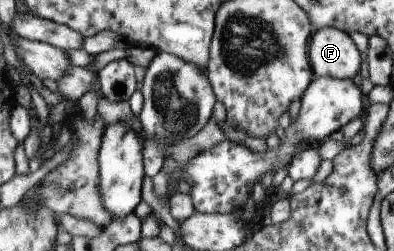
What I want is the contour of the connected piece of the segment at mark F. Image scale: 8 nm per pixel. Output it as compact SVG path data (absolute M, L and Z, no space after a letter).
M333 27L313 30L308 45L308 61L314 76L356 80L359 51L348 33Z

